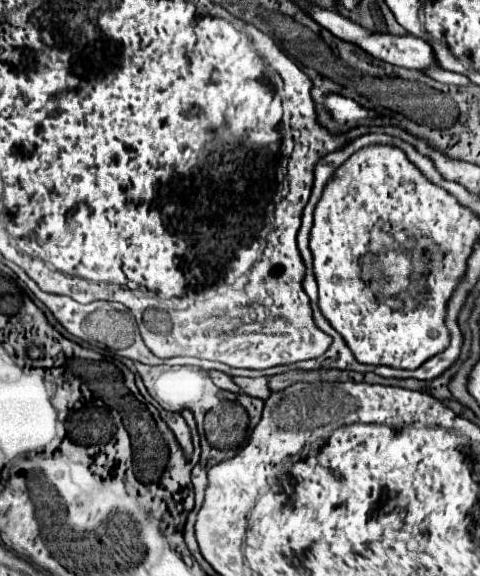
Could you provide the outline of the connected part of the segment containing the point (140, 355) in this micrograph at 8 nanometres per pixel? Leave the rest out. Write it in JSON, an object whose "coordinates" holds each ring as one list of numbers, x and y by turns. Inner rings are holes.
{"coordinates":[[135,332,133,342,127,346,127,358,137,360,137,362,143,362,143,364,163,364,163,360,157,358,157,356,145,346,145,342,143,342,141,336,139,336,139,332]]}

